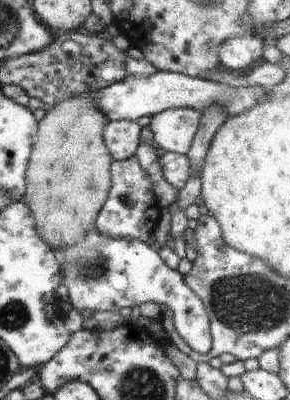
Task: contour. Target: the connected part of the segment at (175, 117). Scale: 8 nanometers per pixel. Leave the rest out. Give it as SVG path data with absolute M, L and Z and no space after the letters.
M194 109L165 110L153 118L149 127L158 148L171 153L187 155L199 127L201 113Z

